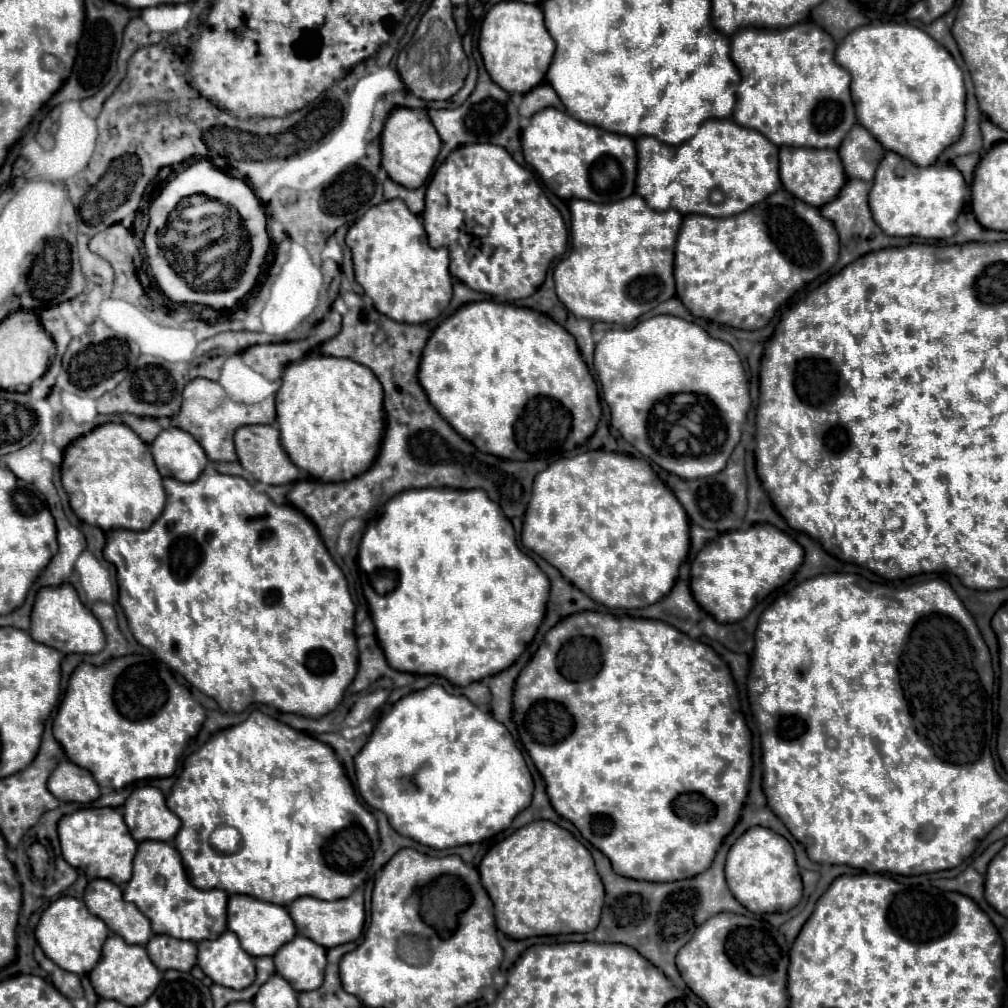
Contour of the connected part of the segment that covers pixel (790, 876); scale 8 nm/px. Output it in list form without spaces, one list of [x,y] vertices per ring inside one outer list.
[[[754,826],[746,830],[728,850],[726,884],[742,906],[758,914],[788,912],[802,898],[802,880],[790,842],[762,826]]]

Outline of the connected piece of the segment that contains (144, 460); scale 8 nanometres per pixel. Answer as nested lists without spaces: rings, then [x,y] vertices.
[[[102,424],[90,434],[80,436],[68,444],[62,462],[62,486],[68,492],[70,506],[74,514],[92,526],[102,530],[126,528],[126,530],[146,530],[158,518],[164,508],[166,494],[162,488],[162,478],[154,466],[148,444],[144,444],[138,434],[134,434],[126,424]]]

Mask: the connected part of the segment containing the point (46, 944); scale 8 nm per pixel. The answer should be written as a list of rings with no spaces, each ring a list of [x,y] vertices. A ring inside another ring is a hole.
[[[62,896],[58,900],[54,900],[42,914],[36,932],[34,932],[40,948],[44,950],[44,954],[62,970],[66,972],[74,972],[74,974],[88,974],[98,958],[100,958],[100,950],[104,940],[108,938],[108,928],[106,924],[92,916],[88,912],[88,908],[84,906],[82,900],[72,898],[72,896]]]

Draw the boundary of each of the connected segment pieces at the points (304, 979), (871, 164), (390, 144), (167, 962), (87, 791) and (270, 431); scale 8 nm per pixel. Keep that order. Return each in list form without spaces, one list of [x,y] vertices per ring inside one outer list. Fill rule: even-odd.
[[[296,936],[274,954],[276,974],[286,978],[296,992],[316,990],[322,984],[326,966],[326,948]]]
[[[856,124],[838,148],[844,172],[848,178],[872,180],[878,162],[884,156],[884,148],[872,138],[872,134]]]
[[[396,108],[388,116],[380,138],[382,138],[382,168],[388,172],[388,176],[400,186],[410,188],[422,186],[430,176],[436,156],[440,152],[440,136],[434,130],[430,118],[420,110]]]
[[[152,936],[146,944],[150,960],[158,970],[182,970],[188,972],[196,964],[196,944],[176,940],[170,936]]]
[[[60,762],[48,778],[48,790],[64,802],[88,804],[100,796],[100,788],[88,770],[72,762]]]
[[[242,426],[234,434],[234,446],[242,468],[262,484],[292,484],[300,476],[300,470],[290,462],[280,446],[280,432],[274,426]]]

